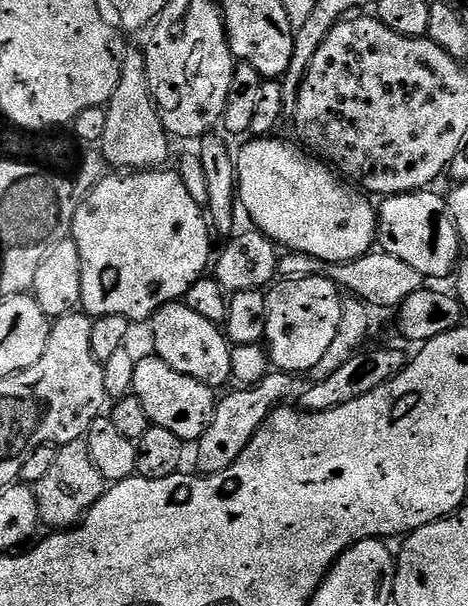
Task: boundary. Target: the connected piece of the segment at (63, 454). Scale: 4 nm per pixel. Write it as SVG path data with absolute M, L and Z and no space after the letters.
M85 438L61 444L57 448L52 469L48 469L48 477L33 484L38 518L45 526L47 523L50 529L69 529L85 519L86 512L96 505L107 486L105 477L92 461L92 453L88 453Z

